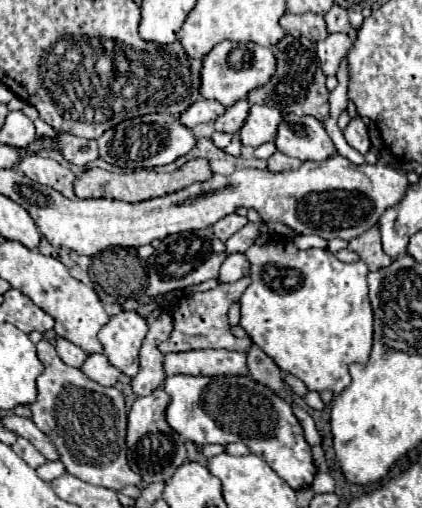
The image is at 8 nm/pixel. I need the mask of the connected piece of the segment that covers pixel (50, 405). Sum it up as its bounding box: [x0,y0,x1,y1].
[27,339,141,491]

